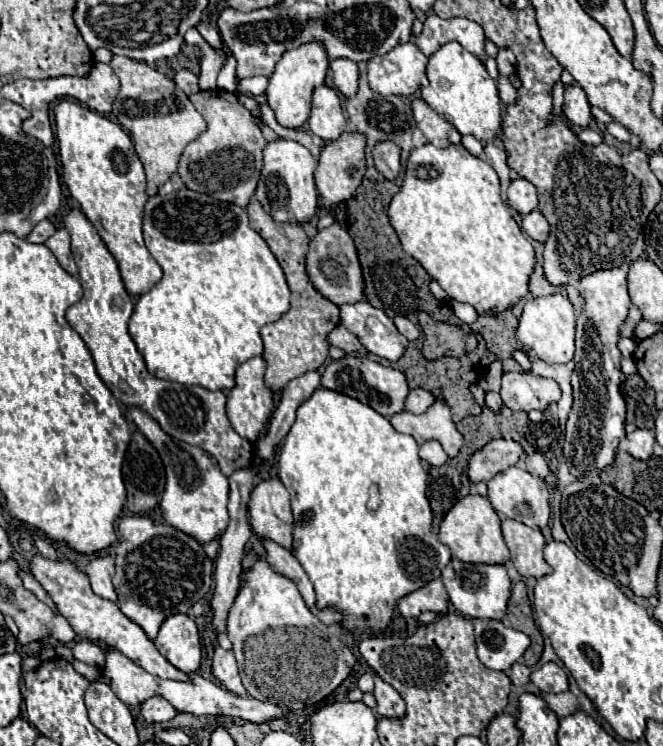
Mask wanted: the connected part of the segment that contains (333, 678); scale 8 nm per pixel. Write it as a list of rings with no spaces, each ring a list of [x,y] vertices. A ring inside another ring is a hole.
[[[258,556],[254,566],[242,570],[240,574],[240,590],[228,616],[228,638],[232,642],[242,684],[248,694],[260,702],[272,702],[276,706],[296,710],[318,704],[322,698],[334,692],[350,674],[356,658],[350,648],[326,628],[328,626],[308,610],[296,586],[292,586],[288,578],[280,578],[280,574],[276,574],[276,570],[272,570],[272,566],[264,562],[264,556]]]

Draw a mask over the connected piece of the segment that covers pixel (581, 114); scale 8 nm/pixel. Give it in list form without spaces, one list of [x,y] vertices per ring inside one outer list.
[[[570,86],[564,92],[564,116],[570,124],[578,128],[586,128],[592,122],[590,102],[586,98],[586,92],[580,86]]]

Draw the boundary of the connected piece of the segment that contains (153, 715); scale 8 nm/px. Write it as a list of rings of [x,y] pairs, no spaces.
[[[152,696],[142,704],[142,716],[146,722],[170,722],[176,714],[176,708],[160,696]]]

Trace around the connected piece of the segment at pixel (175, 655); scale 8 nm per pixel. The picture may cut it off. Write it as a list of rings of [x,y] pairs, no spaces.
[[[188,614],[168,616],[154,640],[160,654],[172,662],[178,670],[190,674],[196,672],[202,658],[200,634],[194,620]]]

